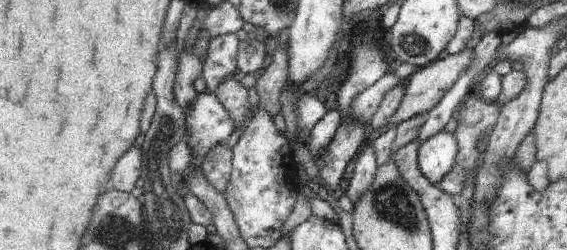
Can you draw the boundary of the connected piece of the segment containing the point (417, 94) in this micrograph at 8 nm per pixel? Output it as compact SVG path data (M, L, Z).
M468 48L458 55L449 55L445 59L438 59L412 73L406 81L406 96L396 114L390 119L390 123L397 126L401 122L424 113L428 114L433 108L437 108L444 96L452 90L452 86L460 80L460 76L468 70L472 60L474 60L474 49Z

